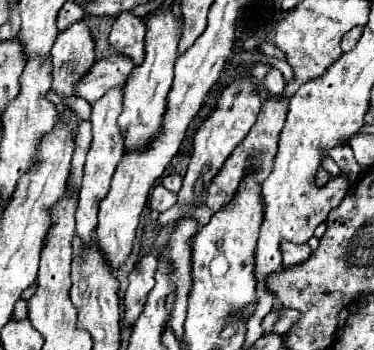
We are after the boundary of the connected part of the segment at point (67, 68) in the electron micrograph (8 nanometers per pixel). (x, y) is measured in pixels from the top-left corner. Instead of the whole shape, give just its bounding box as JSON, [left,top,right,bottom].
[50,22,94,96]

